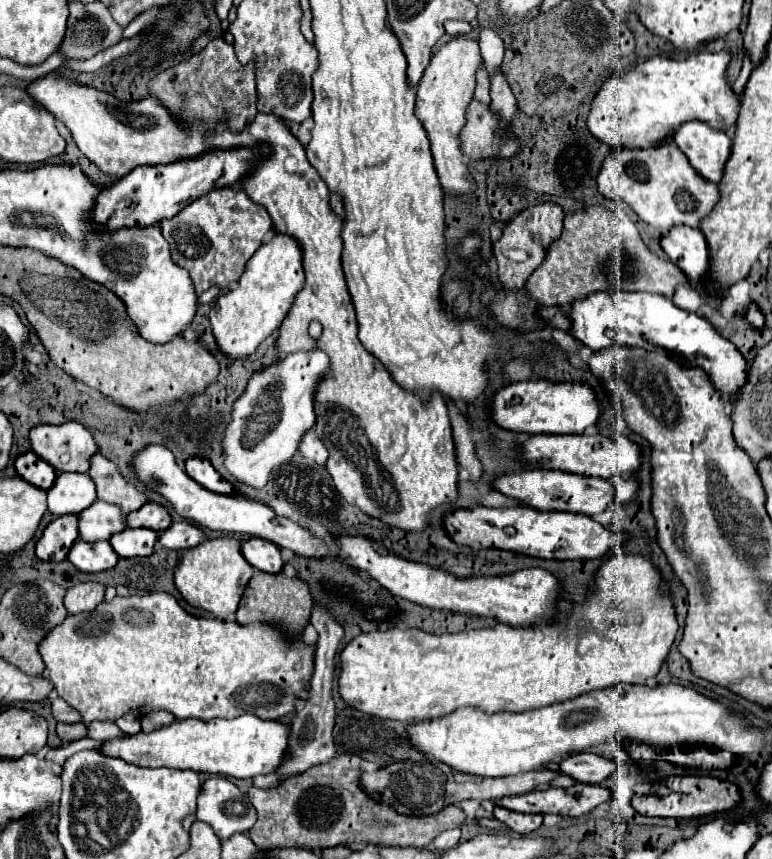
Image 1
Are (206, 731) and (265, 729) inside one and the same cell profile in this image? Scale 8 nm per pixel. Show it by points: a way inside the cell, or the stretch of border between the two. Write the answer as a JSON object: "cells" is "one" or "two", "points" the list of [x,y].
{"cells":"one","points":[[253,724]]}

